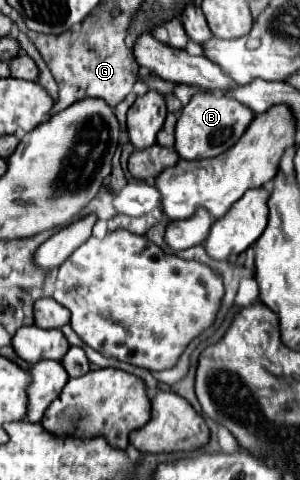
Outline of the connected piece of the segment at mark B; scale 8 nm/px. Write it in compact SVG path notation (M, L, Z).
M197 91L189 103L181 109L175 129L175 151L181 159L209 159L233 147L253 121L253 111L239 101L221 93Z

